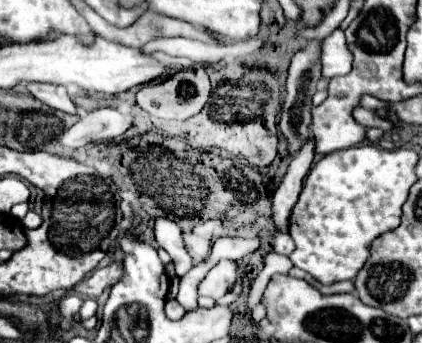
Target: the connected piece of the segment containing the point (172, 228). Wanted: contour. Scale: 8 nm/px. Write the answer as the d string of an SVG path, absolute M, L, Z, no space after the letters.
M156 217L154 219L154 235L156 235L158 245L172 257L172 261L176 265L176 275L182 277L184 273L188 273L188 269L192 267L192 257L184 249L182 231L180 231L178 223L168 217Z

